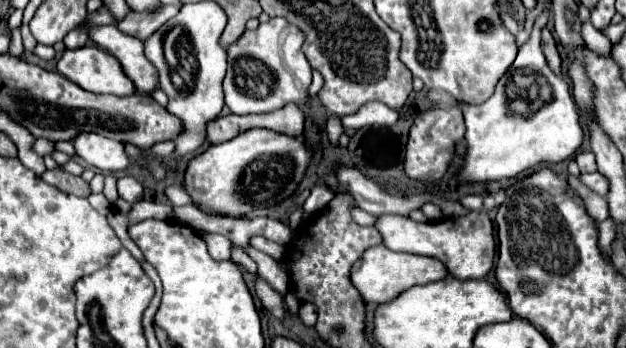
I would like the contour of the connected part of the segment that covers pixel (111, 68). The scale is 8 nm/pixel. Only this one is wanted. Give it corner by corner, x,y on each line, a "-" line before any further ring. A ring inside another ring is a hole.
96,46
66,50
58,60
58,72
92,94
132,96
134,86
116,58

